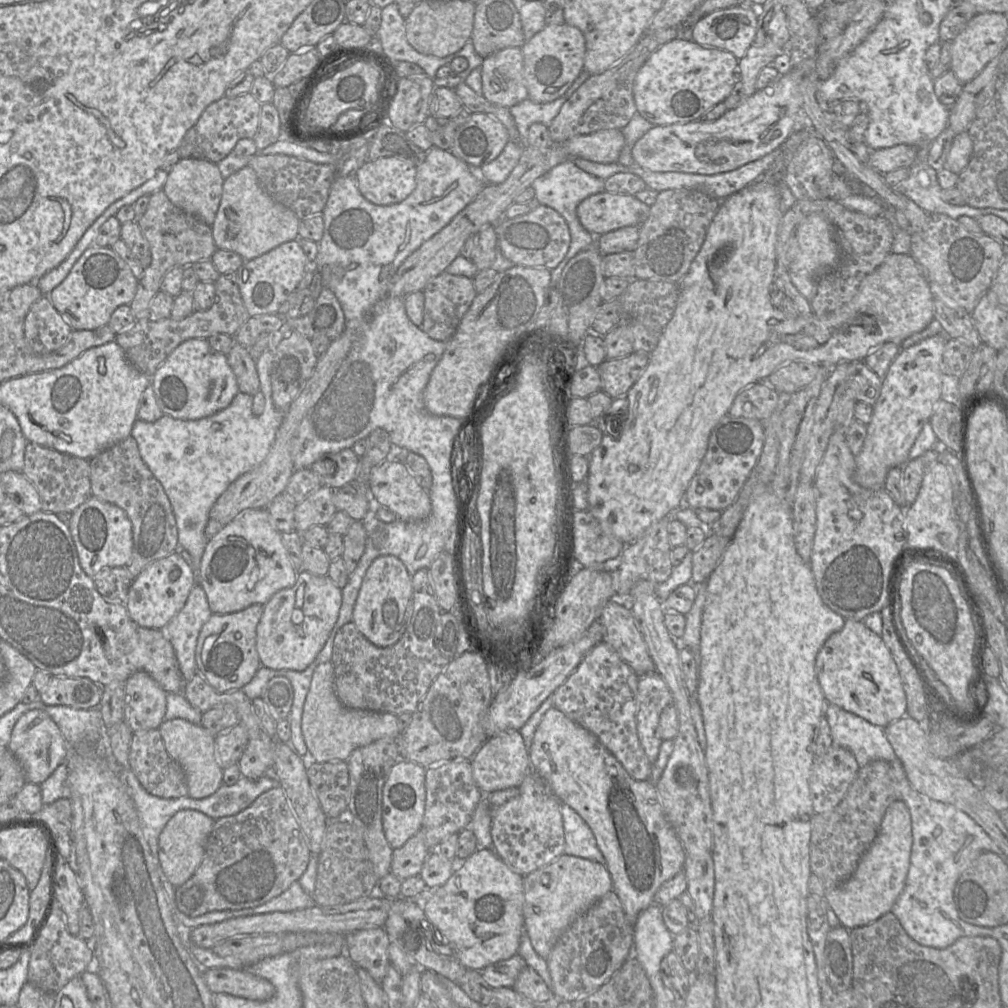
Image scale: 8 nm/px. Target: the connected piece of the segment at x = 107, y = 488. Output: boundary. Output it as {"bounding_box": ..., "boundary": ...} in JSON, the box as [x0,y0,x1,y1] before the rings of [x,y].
{"bounding_box":[89,435,178,577],"boundary":[[[130,435],[89,460],[91,496],[121,508],[132,525],[132,559],[127,570],[133,577],[152,562],[178,548],[178,530],[170,501],[154,474],[142,460],[136,440]]]}

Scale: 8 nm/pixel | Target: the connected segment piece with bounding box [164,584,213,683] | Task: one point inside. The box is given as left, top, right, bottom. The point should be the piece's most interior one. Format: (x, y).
(182, 631)

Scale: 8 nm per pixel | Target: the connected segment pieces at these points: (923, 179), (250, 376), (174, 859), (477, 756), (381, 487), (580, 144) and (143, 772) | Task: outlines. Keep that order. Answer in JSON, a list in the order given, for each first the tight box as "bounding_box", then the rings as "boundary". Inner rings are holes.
[{"bounding_box":[891,161,983,220],"boundary":[[[927,161],[915,162],[910,168],[908,178],[891,186],[891,188],[913,201],[927,214],[945,214],[957,220],[960,216],[976,219],[983,216],[982,210],[968,205],[957,206],[945,202],[941,198],[942,188],[938,183],[937,172]]]},{"bounding_box":[226,342,260,396],"boundary":[[[235,342],[226,356],[239,391],[254,396],[260,390],[260,382],[256,360],[251,357],[249,349]]]},{"bounding_box":[158,809,215,888],"boundary":[[[185,809],[178,811],[165,825],[158,842],[159,862],[167,879],[175,888],[191,878],[202,862],[214,823],[215,820],[200,811]]]},{"bounding_box":[470,730,532,794],"boundary":[[[517,730],[488,737],[470,760],[473,779],[483,794],[519,787],[532,770],[523,737]]]},{"bounding_box":[370,456,431,521],"boundary":[[[394,456],[385,459],[372,469],[370,490],[375,497],[375,505],[389,508],[403,521],[421,521],[431,513],[429,492],[418,483],[407,465]]]},{"bounding_box":[564,129,625,163],"boundary":[[[619,129],[601,130],[589,135],[572,137],[564,144],[570,158],[582,158],[591,162],[617,163],[625,139]]]},{"bounding_box":[129,729,188,799],"boundary":[[[159,729],[132,731],[129,764],[141,785],[150,794],[166,799],[188,796],[186,774],[181,766],[168,754]]]}]

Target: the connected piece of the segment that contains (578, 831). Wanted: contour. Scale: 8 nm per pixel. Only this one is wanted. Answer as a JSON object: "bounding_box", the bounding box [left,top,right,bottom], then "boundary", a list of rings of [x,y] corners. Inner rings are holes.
{"bounding_box":[560,804,605,865],"boundary":[[[560,804],[565,834],[564,853],[605,865],[596,838],[580,815],[566,804]]]}

